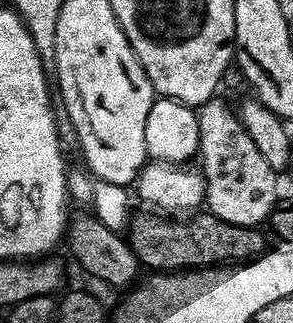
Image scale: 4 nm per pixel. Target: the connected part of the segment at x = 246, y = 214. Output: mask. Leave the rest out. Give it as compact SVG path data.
M215 98L201 105L198 110L200 126L199 161L205 178L205 205L209 213L230 225L245 228L257 227L269 217L277 205L277 171L272 168L248 137L237 113L221 100Z

